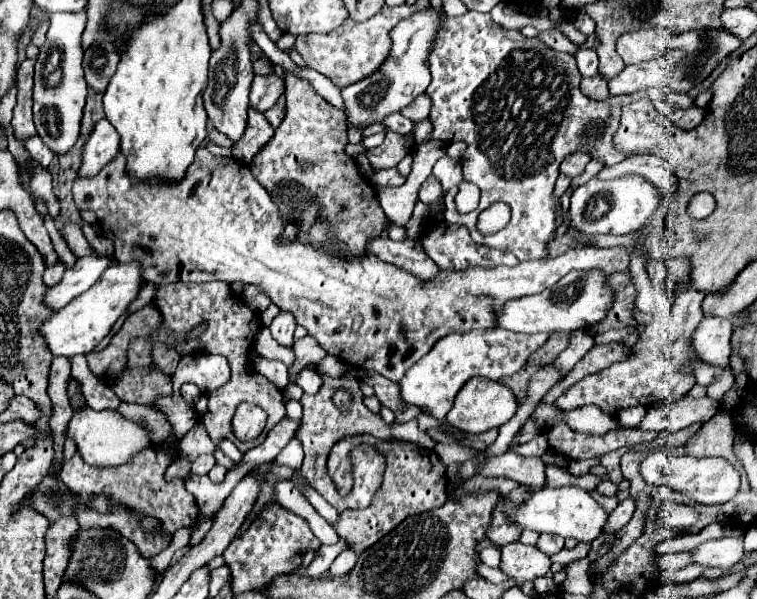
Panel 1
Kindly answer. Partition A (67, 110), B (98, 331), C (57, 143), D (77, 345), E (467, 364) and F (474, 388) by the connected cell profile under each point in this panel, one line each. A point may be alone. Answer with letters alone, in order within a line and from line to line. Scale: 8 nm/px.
A C
B D
E
F

